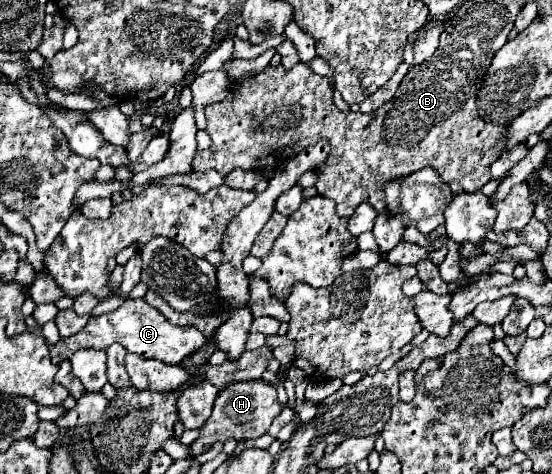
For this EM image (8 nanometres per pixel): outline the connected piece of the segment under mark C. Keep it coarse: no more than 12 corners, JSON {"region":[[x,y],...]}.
{"region":[[145,299],[91,317],[51,347],[55,365],[79,349],[121,343],[179,365],[209,339],[167,321]]}

